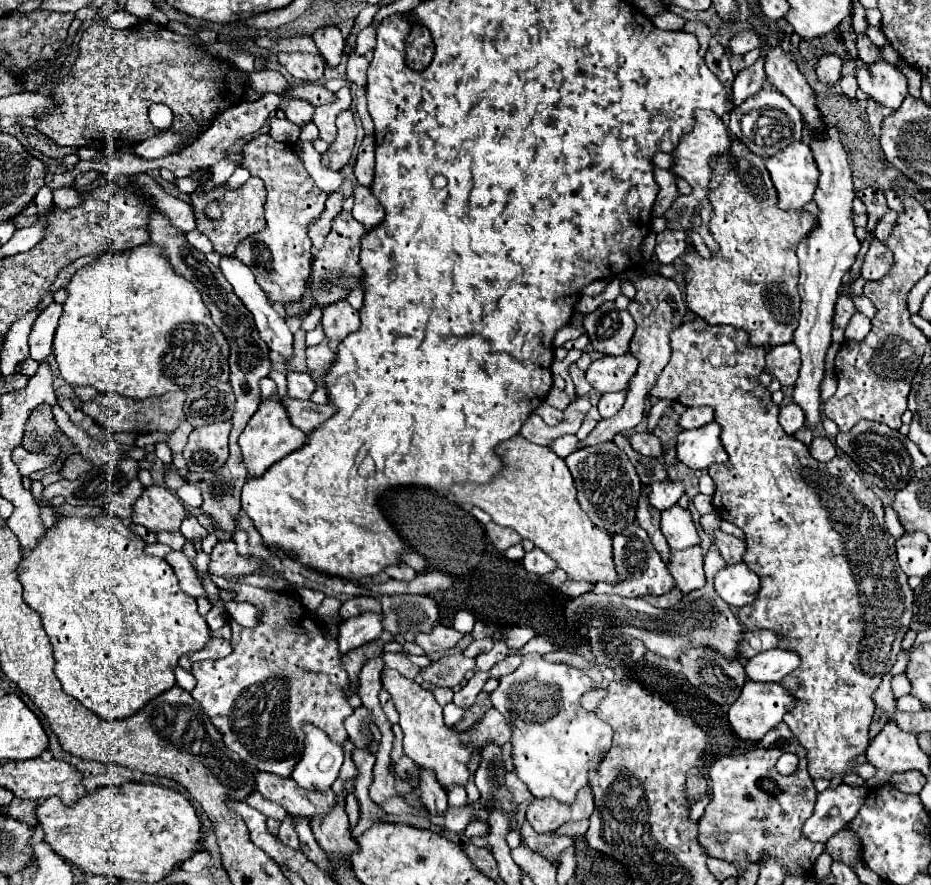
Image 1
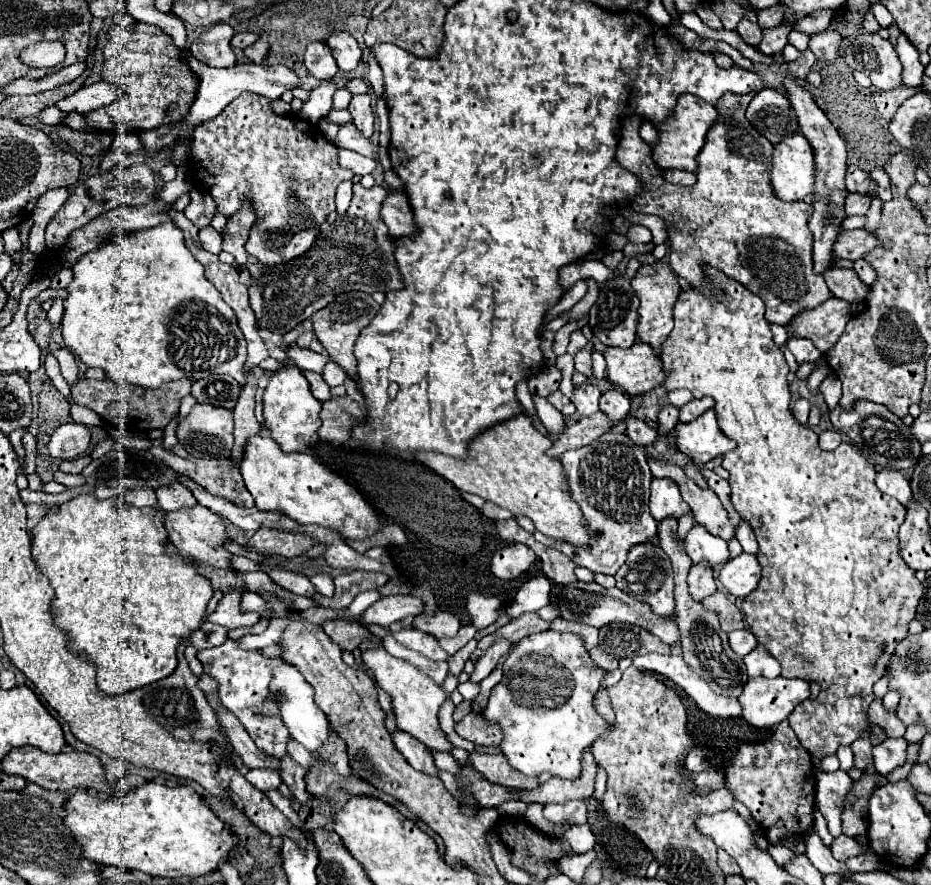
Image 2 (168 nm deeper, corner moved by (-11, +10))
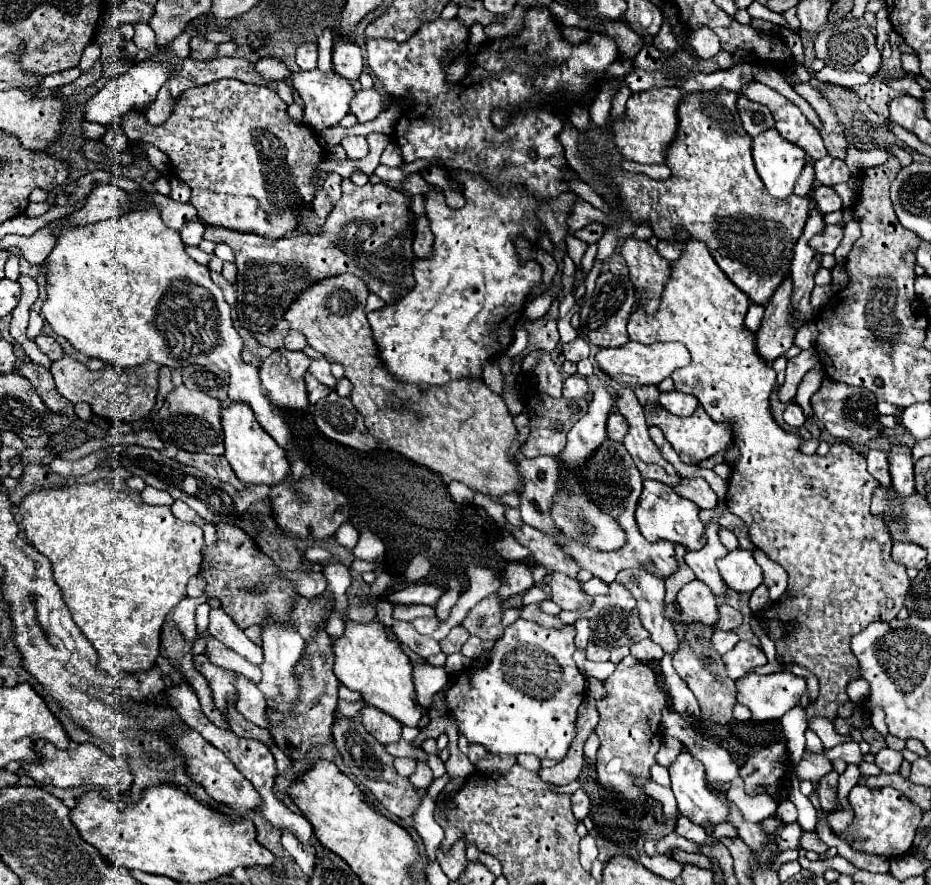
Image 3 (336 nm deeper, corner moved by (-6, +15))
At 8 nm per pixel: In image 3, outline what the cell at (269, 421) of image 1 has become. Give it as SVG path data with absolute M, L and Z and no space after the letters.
M285 347L275 349L259 367L261 385L275 407L305 409L309 405L305 391L305 373L311 357L303 351L289 351Z

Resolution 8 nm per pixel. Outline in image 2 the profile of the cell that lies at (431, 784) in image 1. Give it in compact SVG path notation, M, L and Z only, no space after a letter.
M398 730L396 734L392 734L392 740L396 744L396 748L402 752L402 756L410 762L410 766L418 772L430 774L430 776L438 776L438 768L434 764L434 756L430 752L430 748L422 746L422 742L418 742L416 738L410 738L410 734Z

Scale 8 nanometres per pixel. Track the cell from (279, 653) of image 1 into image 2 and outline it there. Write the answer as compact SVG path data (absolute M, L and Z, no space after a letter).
M226 640L220 648L210 648L198 652L198 660L204 664L204 672L210 674L218 682L218 698L222 706L242 722L250 738L256 746L274 758L284 758L288 754L286 746L290 730L282 726L282 716L278 714L278 698L270 694L270 678L278 666L282 666L284 658L268 658L262 650L244 650L238 646L238 640Z

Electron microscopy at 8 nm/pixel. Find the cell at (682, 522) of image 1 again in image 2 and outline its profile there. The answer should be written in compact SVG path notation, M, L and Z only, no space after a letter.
M694 524L692 530L686 534L684 546L692 562L708 560L712 566L718 566L720 562L726 562L730 558L728 544L722 538L712 536L704 526L698 524Z

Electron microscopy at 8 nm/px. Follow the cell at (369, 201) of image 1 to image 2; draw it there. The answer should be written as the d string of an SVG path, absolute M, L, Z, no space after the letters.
M392 188L388 190L388 196L382 202L380 216L390 230L390 236L412 236L416 232L408 198L400 190L392 190Z

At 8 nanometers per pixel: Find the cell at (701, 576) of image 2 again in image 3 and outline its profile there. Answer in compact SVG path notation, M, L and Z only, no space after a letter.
M691 581L687 583L679 595L677 595L677 605L681 609L681 623L691 625L691 623L701 623L715 627L719 613L717 613L717 603L711 593L711 589L701 583L701 581Z

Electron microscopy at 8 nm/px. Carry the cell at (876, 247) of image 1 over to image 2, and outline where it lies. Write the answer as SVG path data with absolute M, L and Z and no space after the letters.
M844 230L836 238L834 252L838 258L858 260L868 254L868 250L874 250L878 246L878 238L874 238L868 230Z

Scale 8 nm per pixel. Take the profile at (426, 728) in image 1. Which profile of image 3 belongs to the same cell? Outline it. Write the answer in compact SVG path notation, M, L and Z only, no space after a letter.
M345 621L345 631L339 639L331 641L333 645L333 673L337 679L349 687L351 691L361 693L361 699L387 715L395 717L399 723L417 727L423 709L415 703L415 689L411 679L411 663L409 657L403 653L403 649L397 645L397 641L391 641L387 635L385 625L379 621L369 623L357 623L357 621Z

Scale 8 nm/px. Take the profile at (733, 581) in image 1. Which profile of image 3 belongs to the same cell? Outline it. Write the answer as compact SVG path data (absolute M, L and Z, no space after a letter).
M735 549L727 553L719 563L719 573L725 581L725 585L737 593L751 593L755 587L763 583L761 567L755 563L755 557L751 551Z

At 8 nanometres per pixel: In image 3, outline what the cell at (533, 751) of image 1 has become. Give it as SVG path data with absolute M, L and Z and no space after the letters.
M517 619L513 625L505 627L501 639L497 639L491 649L489 663L485 667L469 667L455 675L453 683L443 687L447 711L455 717L459 733L495 755L531 753L539 759L561 761L575 737L577 707L585 695L585 675L573 661L573 637L575 629L571 625L565 625L563 629L547 629L525 619Z

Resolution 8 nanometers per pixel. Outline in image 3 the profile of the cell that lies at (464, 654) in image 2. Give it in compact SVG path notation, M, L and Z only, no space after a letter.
M455 627L453 631L449 631L445 641L441 641L439 645L445 655L451 655L451 653L459 653L467 639L469 639L469 631L465 627Z

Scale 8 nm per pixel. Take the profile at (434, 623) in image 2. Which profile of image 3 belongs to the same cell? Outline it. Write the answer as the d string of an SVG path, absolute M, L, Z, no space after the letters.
M395 605L393 607L393 619L399 619L399 621L413 621L417 617L431 617L431 615L435 615L435 609L427 605Z

